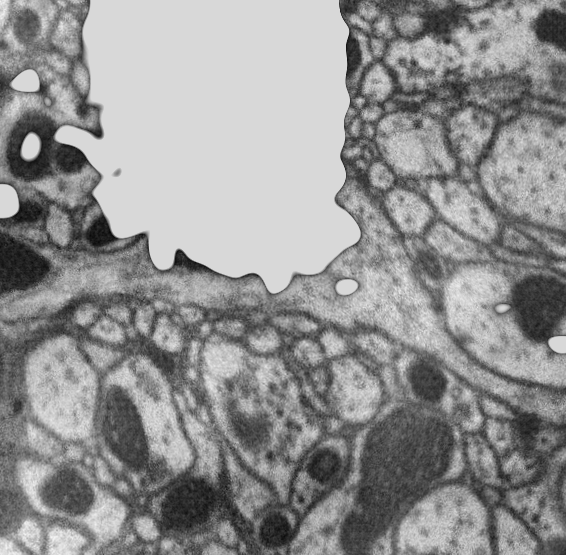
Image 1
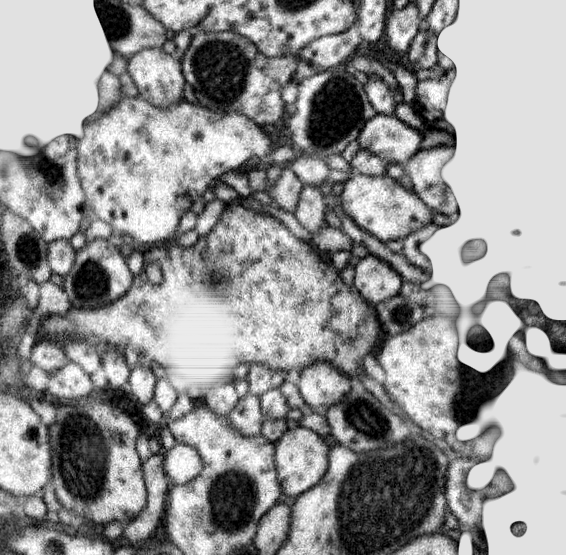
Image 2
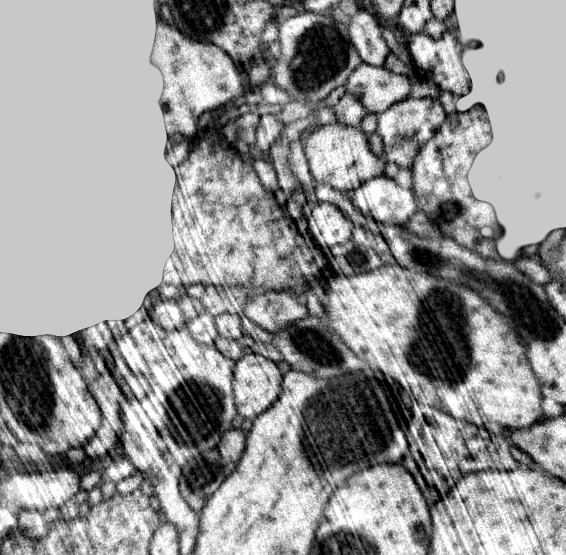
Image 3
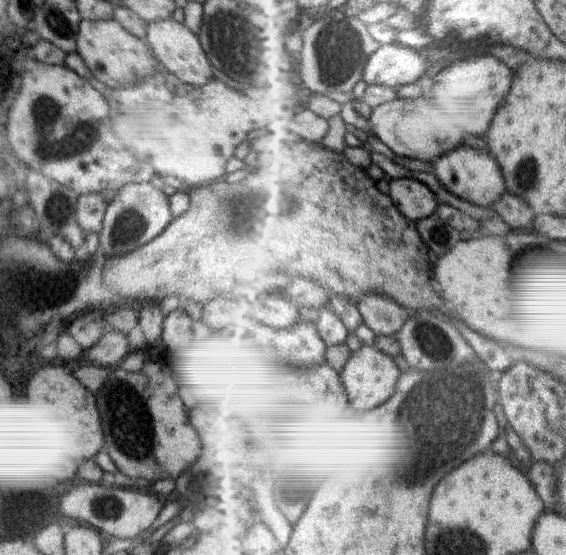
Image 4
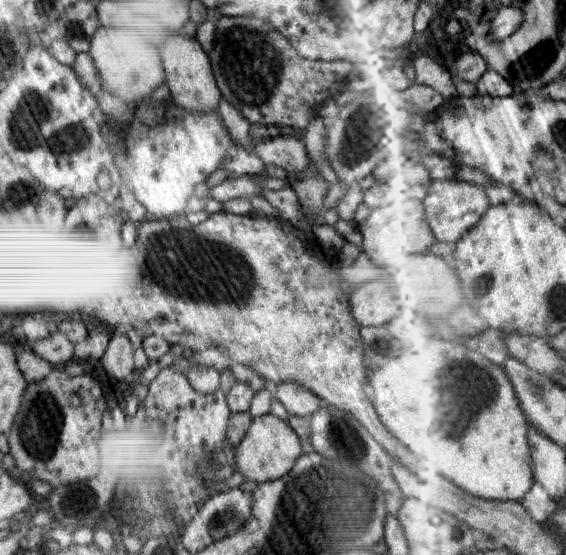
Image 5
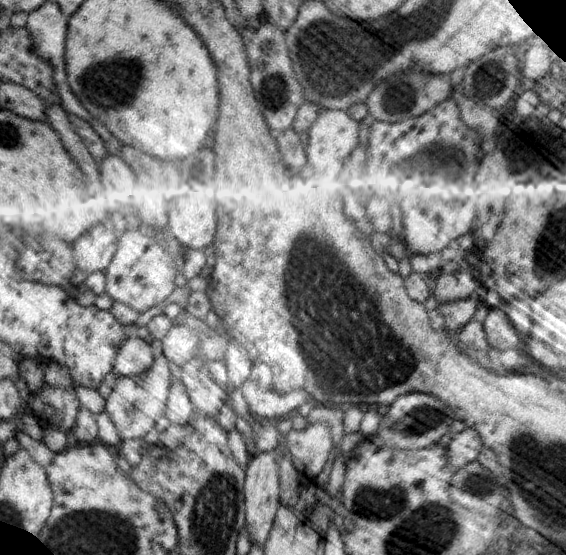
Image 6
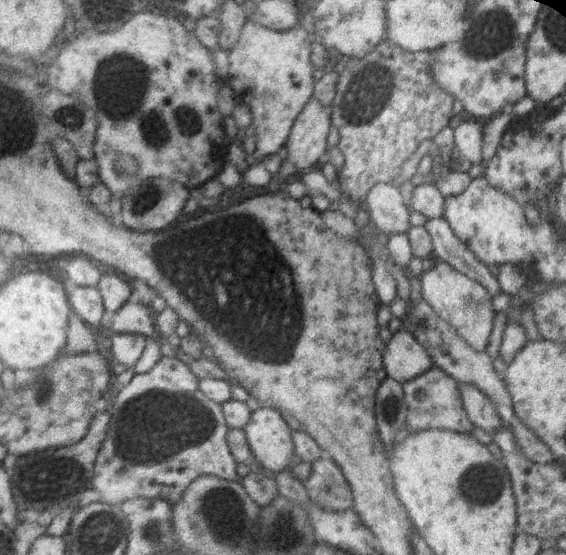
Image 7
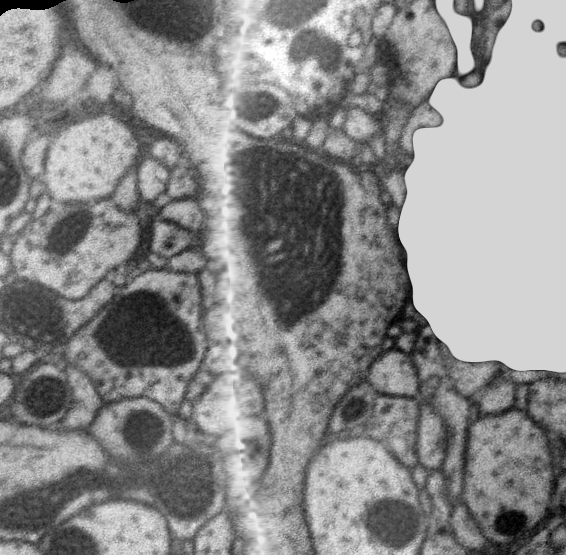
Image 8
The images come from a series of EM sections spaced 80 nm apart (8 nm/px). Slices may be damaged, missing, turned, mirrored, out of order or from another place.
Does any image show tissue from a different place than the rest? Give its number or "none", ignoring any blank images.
none

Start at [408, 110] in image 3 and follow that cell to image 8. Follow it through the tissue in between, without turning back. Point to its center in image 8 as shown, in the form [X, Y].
[497, 396]

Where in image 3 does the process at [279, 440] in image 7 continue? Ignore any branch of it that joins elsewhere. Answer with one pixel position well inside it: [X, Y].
[257, 380]

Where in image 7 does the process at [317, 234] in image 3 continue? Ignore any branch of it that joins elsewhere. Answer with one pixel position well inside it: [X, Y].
[405, 357]

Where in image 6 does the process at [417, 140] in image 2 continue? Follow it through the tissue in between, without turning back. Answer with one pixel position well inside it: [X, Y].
[134, 354]

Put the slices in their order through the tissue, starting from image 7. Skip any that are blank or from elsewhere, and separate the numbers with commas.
7, 8, 6, 1, 5, 4, 2, 3

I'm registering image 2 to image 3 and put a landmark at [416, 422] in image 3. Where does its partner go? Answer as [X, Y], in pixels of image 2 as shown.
[455, 479]

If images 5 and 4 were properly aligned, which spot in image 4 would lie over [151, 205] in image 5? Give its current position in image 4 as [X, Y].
[195, 173]

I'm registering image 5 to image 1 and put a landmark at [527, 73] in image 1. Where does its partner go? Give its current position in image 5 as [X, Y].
[525, 171]

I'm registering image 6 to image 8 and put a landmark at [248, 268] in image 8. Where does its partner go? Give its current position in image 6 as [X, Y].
[360, 260]

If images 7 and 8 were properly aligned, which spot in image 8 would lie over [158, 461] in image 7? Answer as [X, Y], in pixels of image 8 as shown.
[122, 363]

